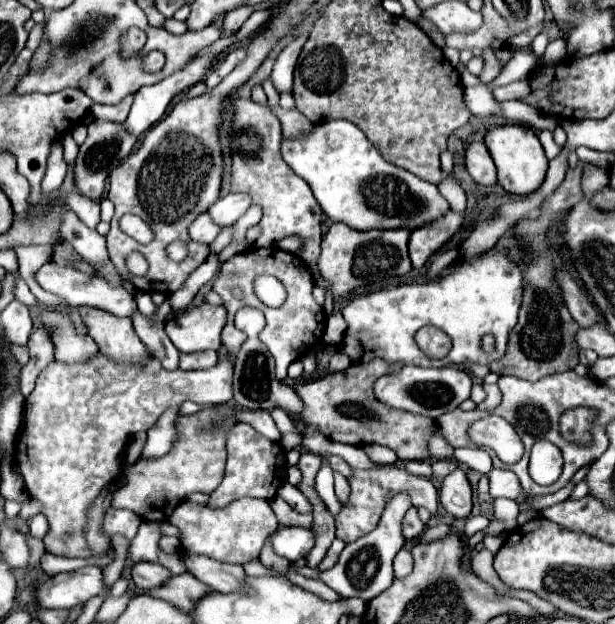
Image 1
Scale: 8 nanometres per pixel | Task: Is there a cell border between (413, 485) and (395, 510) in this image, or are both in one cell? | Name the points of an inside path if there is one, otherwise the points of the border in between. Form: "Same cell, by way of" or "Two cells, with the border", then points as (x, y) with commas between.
Two cells, with the border (346, 545), (375, 530), (385, 511), (385, 506), (387, 506), (392, 497), (397, 497), (397, 494), (406, 493), (406, 495), (409, 495), (412, 507)

